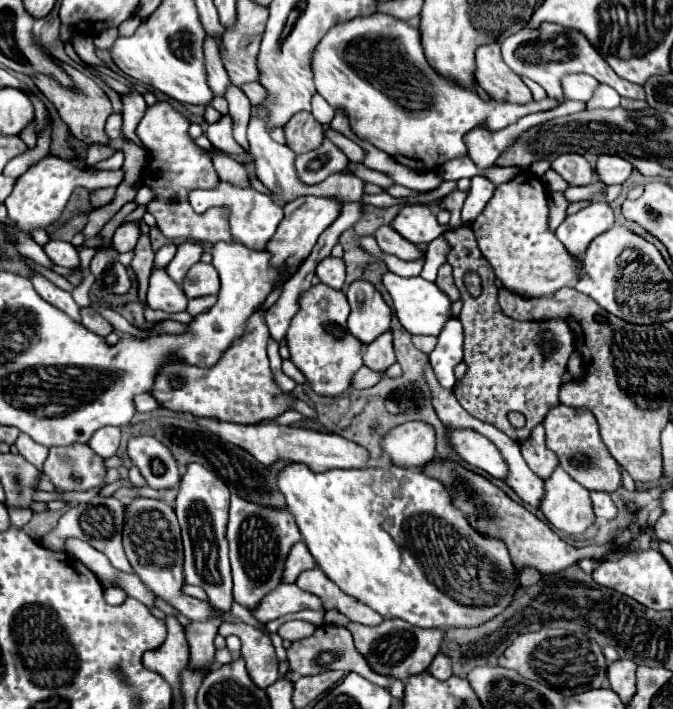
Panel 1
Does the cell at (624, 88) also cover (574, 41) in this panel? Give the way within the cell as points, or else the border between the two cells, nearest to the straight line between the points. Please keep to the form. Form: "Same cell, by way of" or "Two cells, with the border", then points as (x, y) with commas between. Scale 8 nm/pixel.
Same cell, by way of (599, 66)

